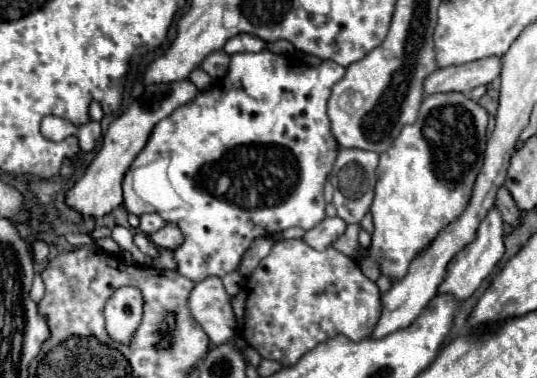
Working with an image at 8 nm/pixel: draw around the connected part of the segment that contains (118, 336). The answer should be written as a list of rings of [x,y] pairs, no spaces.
[[[121,287],[117,289],[105,305],[105,323],[111,339],[119,343],[129,343],[135,329],[141,323],[143,299],[139,289]]]

